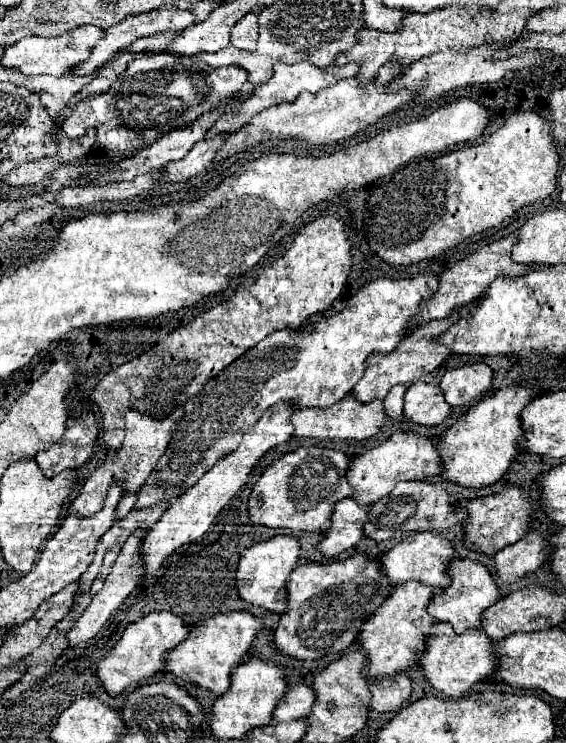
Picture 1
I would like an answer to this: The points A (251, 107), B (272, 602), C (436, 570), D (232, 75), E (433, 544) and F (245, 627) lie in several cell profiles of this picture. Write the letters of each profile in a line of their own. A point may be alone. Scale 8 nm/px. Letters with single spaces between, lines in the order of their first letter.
A
B
C E
D
F

